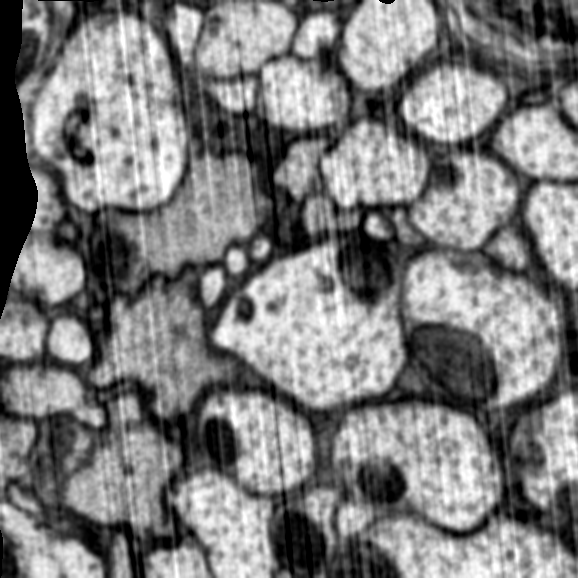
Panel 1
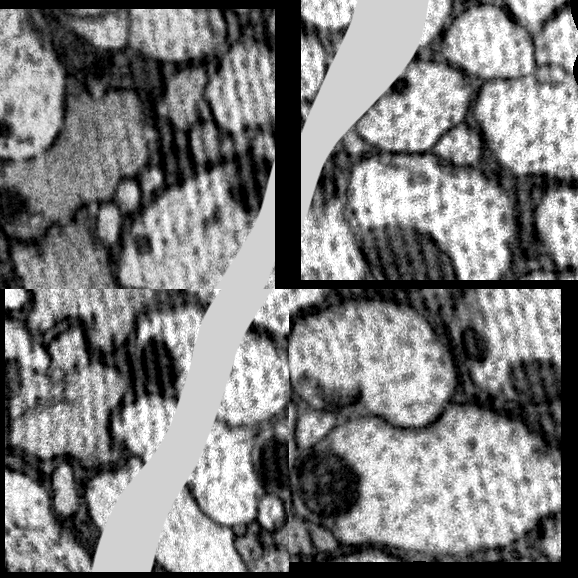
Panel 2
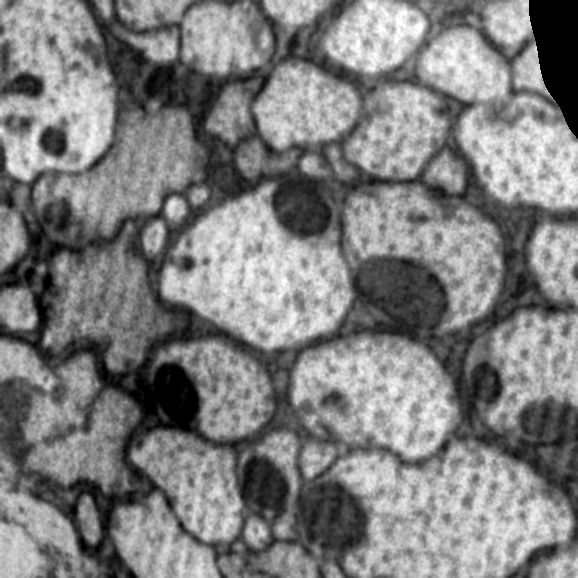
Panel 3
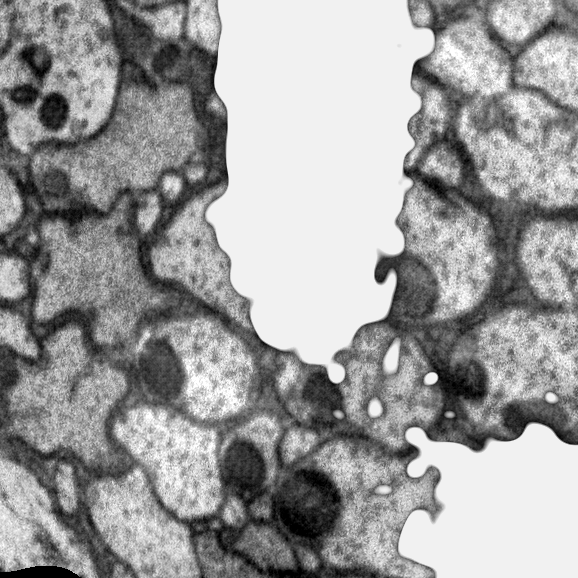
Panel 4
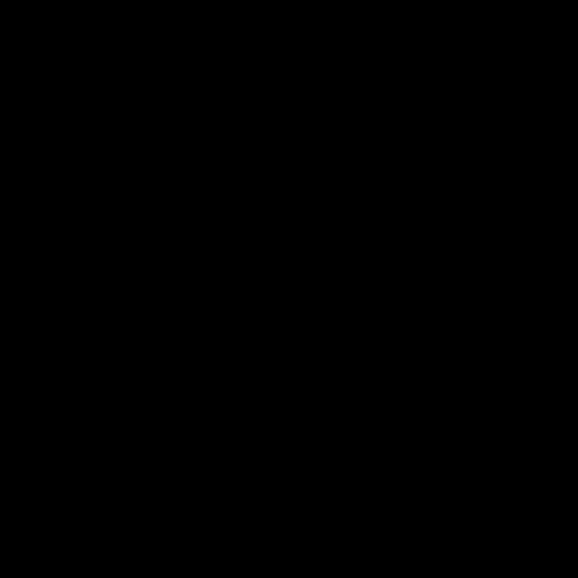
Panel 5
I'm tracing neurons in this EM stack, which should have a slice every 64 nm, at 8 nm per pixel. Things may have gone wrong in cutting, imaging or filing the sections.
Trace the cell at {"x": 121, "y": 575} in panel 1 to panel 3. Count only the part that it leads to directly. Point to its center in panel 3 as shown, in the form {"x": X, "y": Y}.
{"x": 90, "y": 526}

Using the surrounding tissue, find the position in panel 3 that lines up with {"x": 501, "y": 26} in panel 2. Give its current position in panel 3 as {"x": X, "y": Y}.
{"x": 480, "y": 52}

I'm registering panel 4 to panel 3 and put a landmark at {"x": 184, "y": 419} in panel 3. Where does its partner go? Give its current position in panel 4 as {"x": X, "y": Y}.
{"x": 170, "y": 400}

